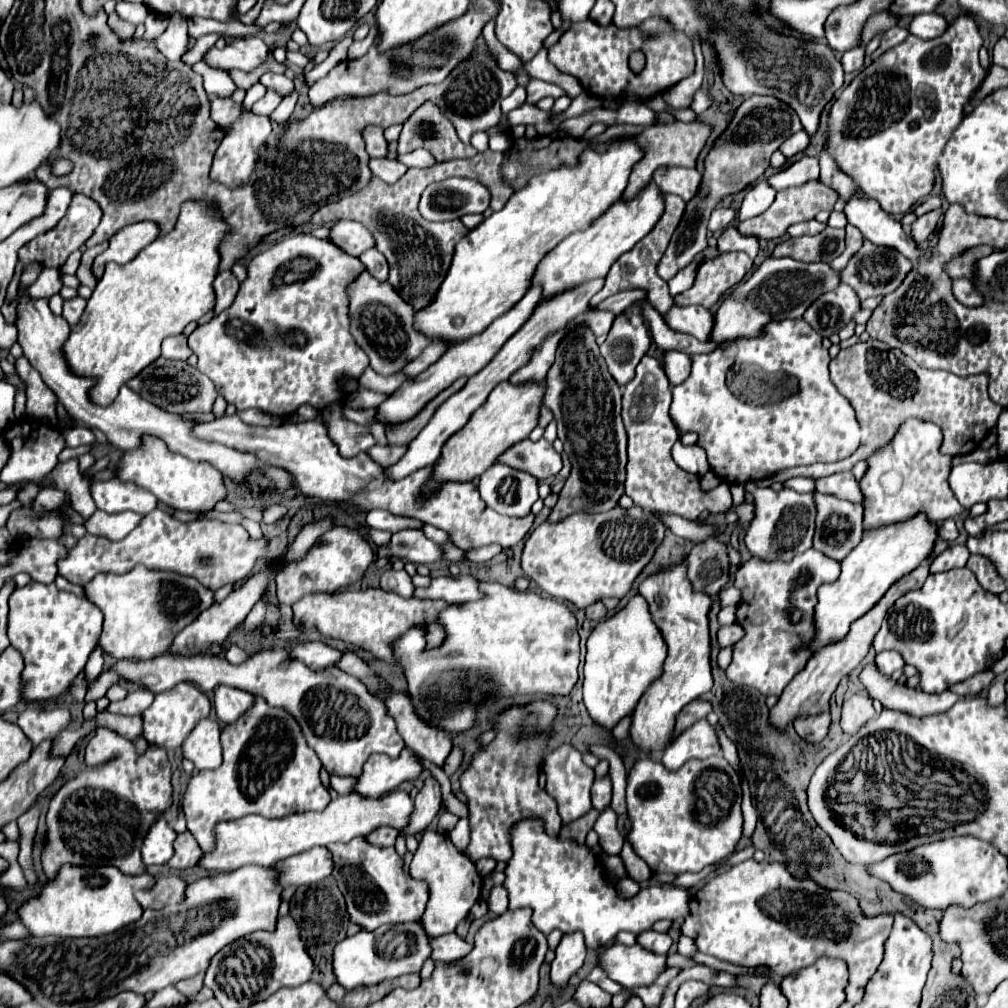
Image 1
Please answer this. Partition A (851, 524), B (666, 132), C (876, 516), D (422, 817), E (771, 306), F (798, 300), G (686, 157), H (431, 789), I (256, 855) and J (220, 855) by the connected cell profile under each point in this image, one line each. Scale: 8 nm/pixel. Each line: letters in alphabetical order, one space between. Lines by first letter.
A
B G
C
D H
E F
I J

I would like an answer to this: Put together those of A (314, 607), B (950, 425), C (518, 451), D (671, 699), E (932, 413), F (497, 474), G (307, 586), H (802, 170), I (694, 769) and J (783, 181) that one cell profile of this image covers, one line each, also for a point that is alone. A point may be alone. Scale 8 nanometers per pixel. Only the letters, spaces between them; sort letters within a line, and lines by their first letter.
A
B E
C
D
F
G
H J
I

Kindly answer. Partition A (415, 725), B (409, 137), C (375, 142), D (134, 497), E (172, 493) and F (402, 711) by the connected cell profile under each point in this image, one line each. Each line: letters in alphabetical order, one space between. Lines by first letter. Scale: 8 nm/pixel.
A F
B
C
D
E

